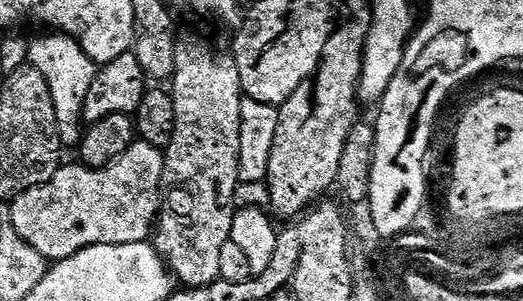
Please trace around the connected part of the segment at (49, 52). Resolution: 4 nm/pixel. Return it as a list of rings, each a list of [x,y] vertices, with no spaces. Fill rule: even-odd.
[[[55,31],[47,33],[37,39],[33,39],[29,45],[28,62],[32,66],[39,66],[50,86],[50,93],[55,103],[59,125],[59,137],[64,148],[78,148],[84,137],[83,111],[85,99],[88,96],[89,88],[96,79],[98,66],[86,50],[80,45],[77,39],[62,32]]]

